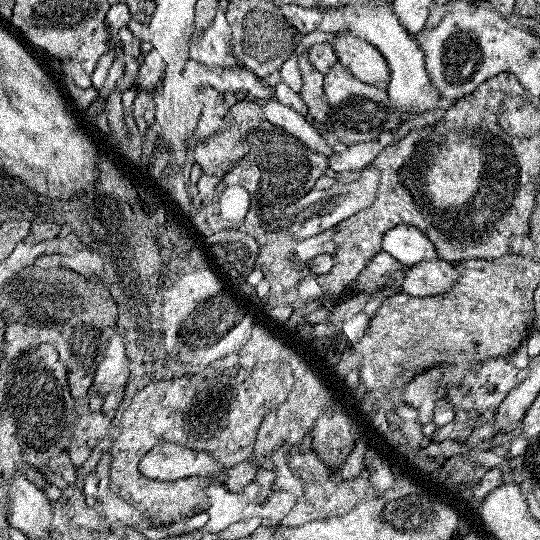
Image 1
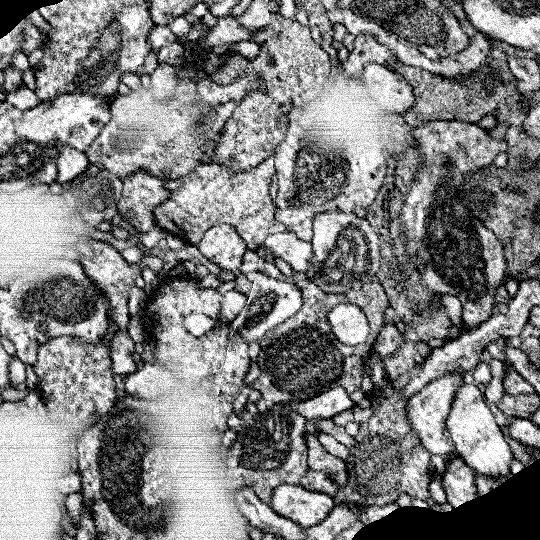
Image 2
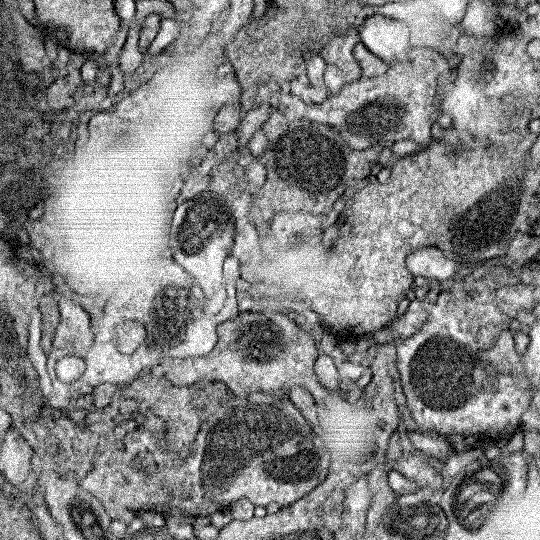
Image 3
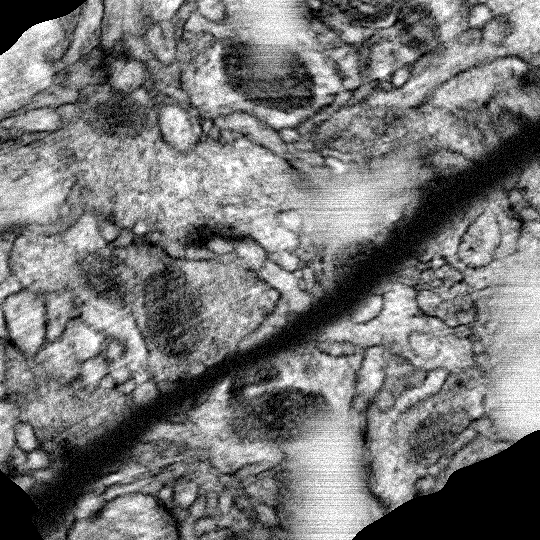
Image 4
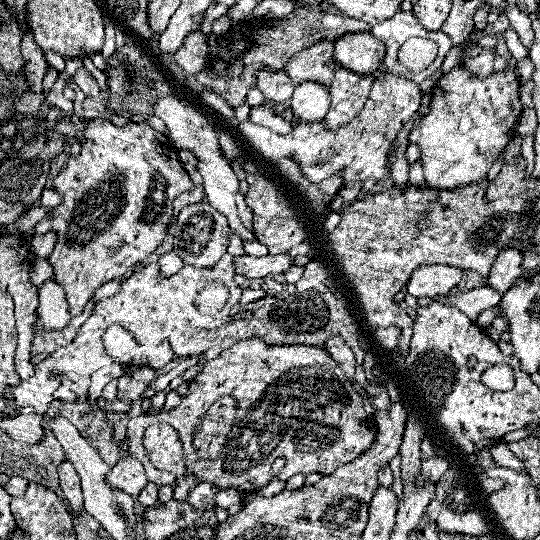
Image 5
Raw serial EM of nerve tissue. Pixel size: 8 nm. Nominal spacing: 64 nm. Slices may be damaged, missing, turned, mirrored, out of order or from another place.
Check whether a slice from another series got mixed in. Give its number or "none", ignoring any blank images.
none

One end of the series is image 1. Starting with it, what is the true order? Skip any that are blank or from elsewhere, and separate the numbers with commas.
1, 2, 3, 4, 5

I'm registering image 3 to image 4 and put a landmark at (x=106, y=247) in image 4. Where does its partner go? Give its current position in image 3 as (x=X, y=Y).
(x=391, y=138)

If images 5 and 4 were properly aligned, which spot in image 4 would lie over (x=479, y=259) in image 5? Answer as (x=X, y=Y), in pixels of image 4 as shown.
(x=137, y=104)

